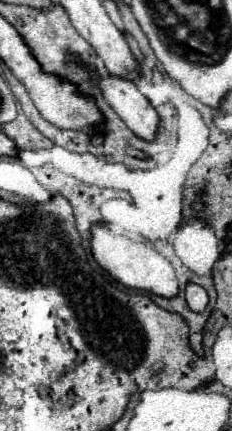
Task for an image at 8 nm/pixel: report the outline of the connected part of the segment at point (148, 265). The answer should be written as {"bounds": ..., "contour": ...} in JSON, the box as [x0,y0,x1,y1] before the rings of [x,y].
{"bounds":[91,224,179,298],"contour":[[[93,224],[91,226],[91,254],[93,254],[93,260],[107,274],[111,274],[115,280],[119,280],[127,288],[145,290],[161,298],[175,298],[179,294],[179,284],[177,284],[173,266],[149,242],[117,236],[105,224]]]}

